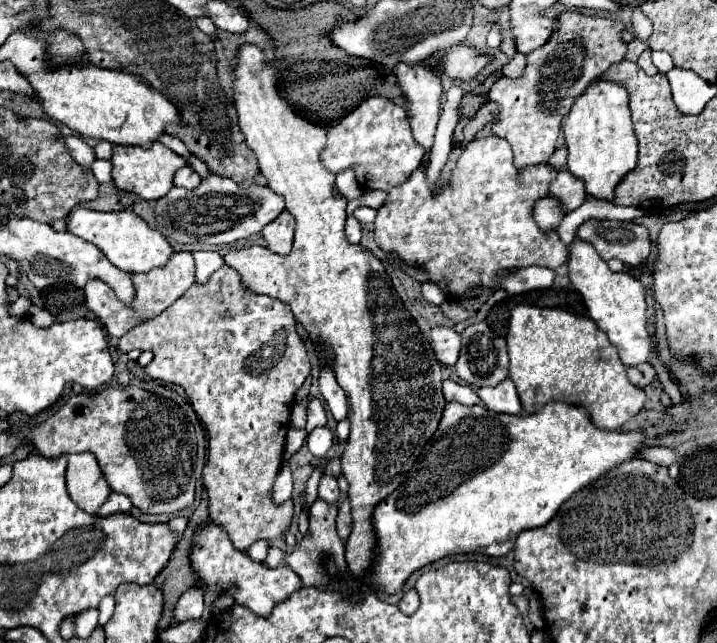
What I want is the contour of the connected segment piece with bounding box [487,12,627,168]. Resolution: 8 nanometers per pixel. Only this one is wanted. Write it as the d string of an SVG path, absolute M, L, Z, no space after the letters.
M565 12L557 16L557 22L559 28L553 38L527 56L525 76L517 80L503 76L487 94L491 102L501 106L493 134L509 142L517 168L547 162L555 150L561 120L571 110L573 100L627 54L627 44L621 40L625 24L615 18L591 18L581 12Z

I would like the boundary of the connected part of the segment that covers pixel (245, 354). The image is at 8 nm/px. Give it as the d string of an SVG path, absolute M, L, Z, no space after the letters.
M221 266L209 284L193 284L177 302L157 318L135 326L119 340L119 350L133 348L155 352L153 362L145 368L149 378L175 382L185 388L189 402L209 434L209 462L203 470L203 482L209 492L211 520L219 524L237 550L247 550L257 540L277 538L287 532L293 518L293 502L275 506L271 500L273 482L283 460L285 434L289 428L291 404L297 388L311 372L309 356L297 334L291 308L271 296L247 290L239 282L239 272Z

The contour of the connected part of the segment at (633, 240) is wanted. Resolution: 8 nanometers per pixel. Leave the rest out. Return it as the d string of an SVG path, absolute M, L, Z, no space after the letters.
M591 218L577 228L575 236L593 244L603 260L619 258L625 266L639 266L651 254L649 232L641 224Z

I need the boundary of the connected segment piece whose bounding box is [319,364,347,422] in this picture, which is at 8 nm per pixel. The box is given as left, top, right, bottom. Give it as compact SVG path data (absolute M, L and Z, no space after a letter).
M329 364L323 366L323 370L321 370L319 386L321 386L321 394L323 394L325 402L327 402L327 408L333 414L333 418L337 422L345 420L347 418L347 398L345 398L343 390L339 388L339 384L335 382L335 374L333 374Z

